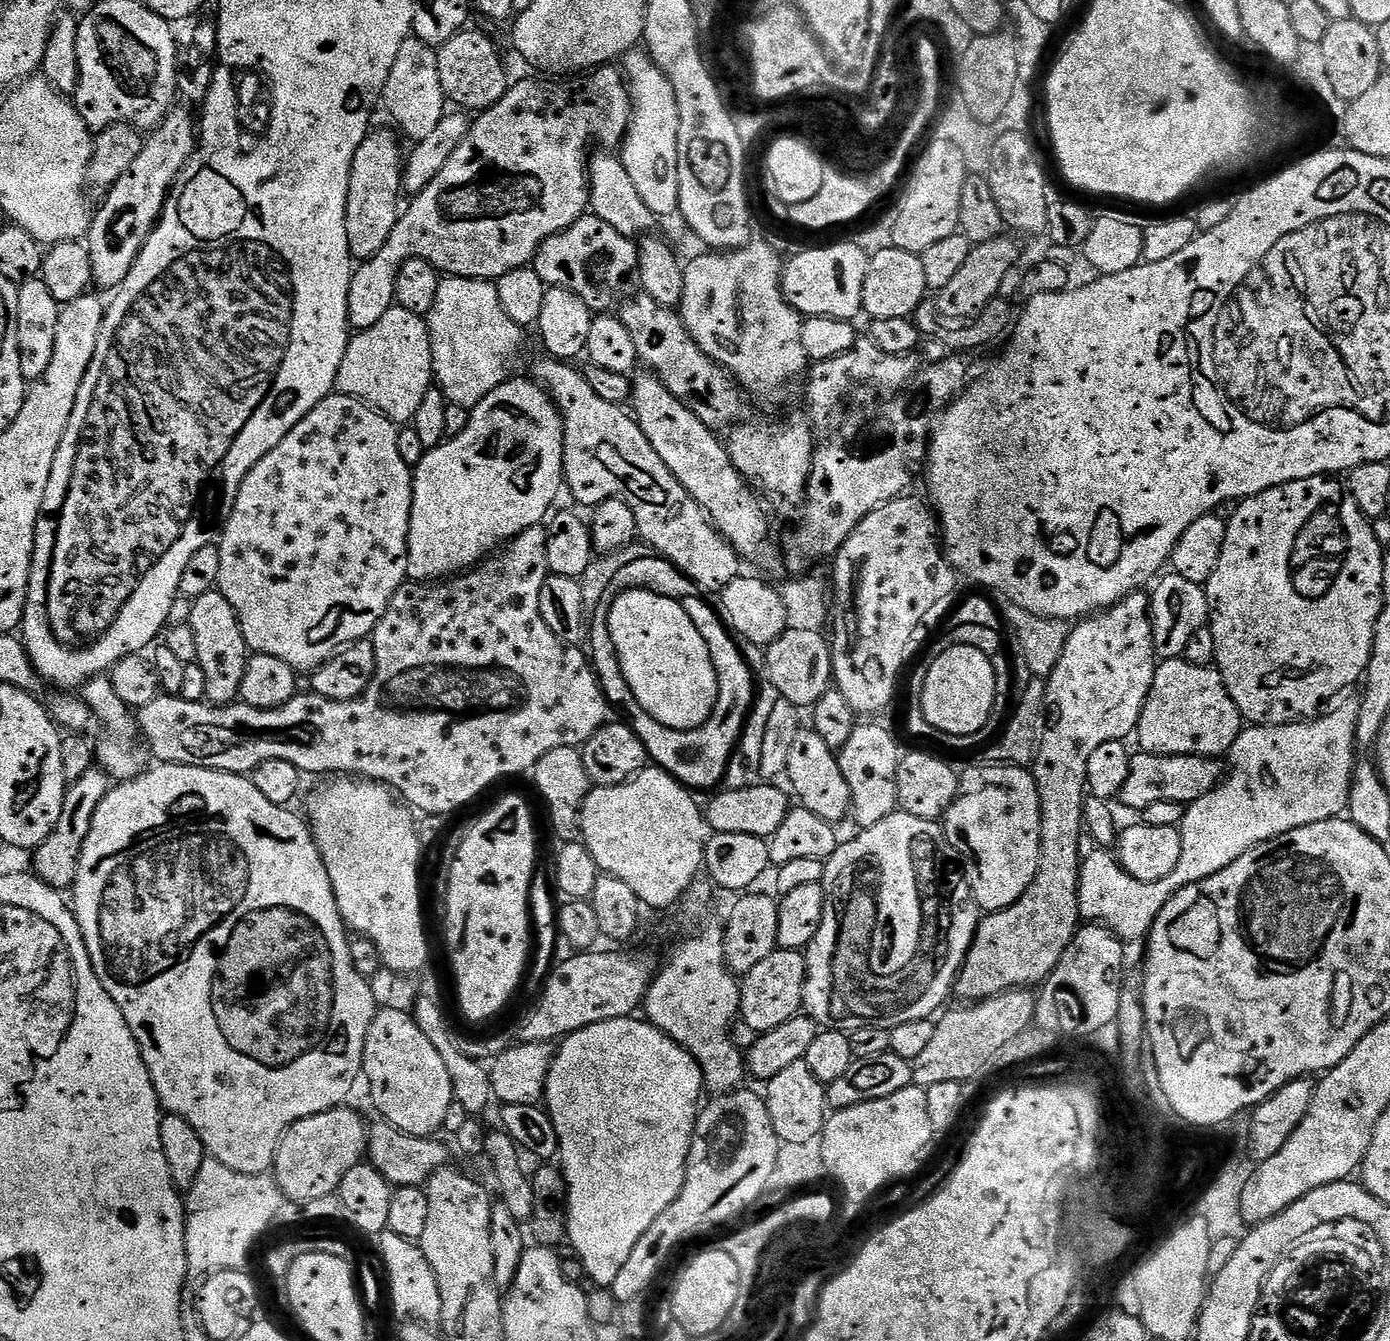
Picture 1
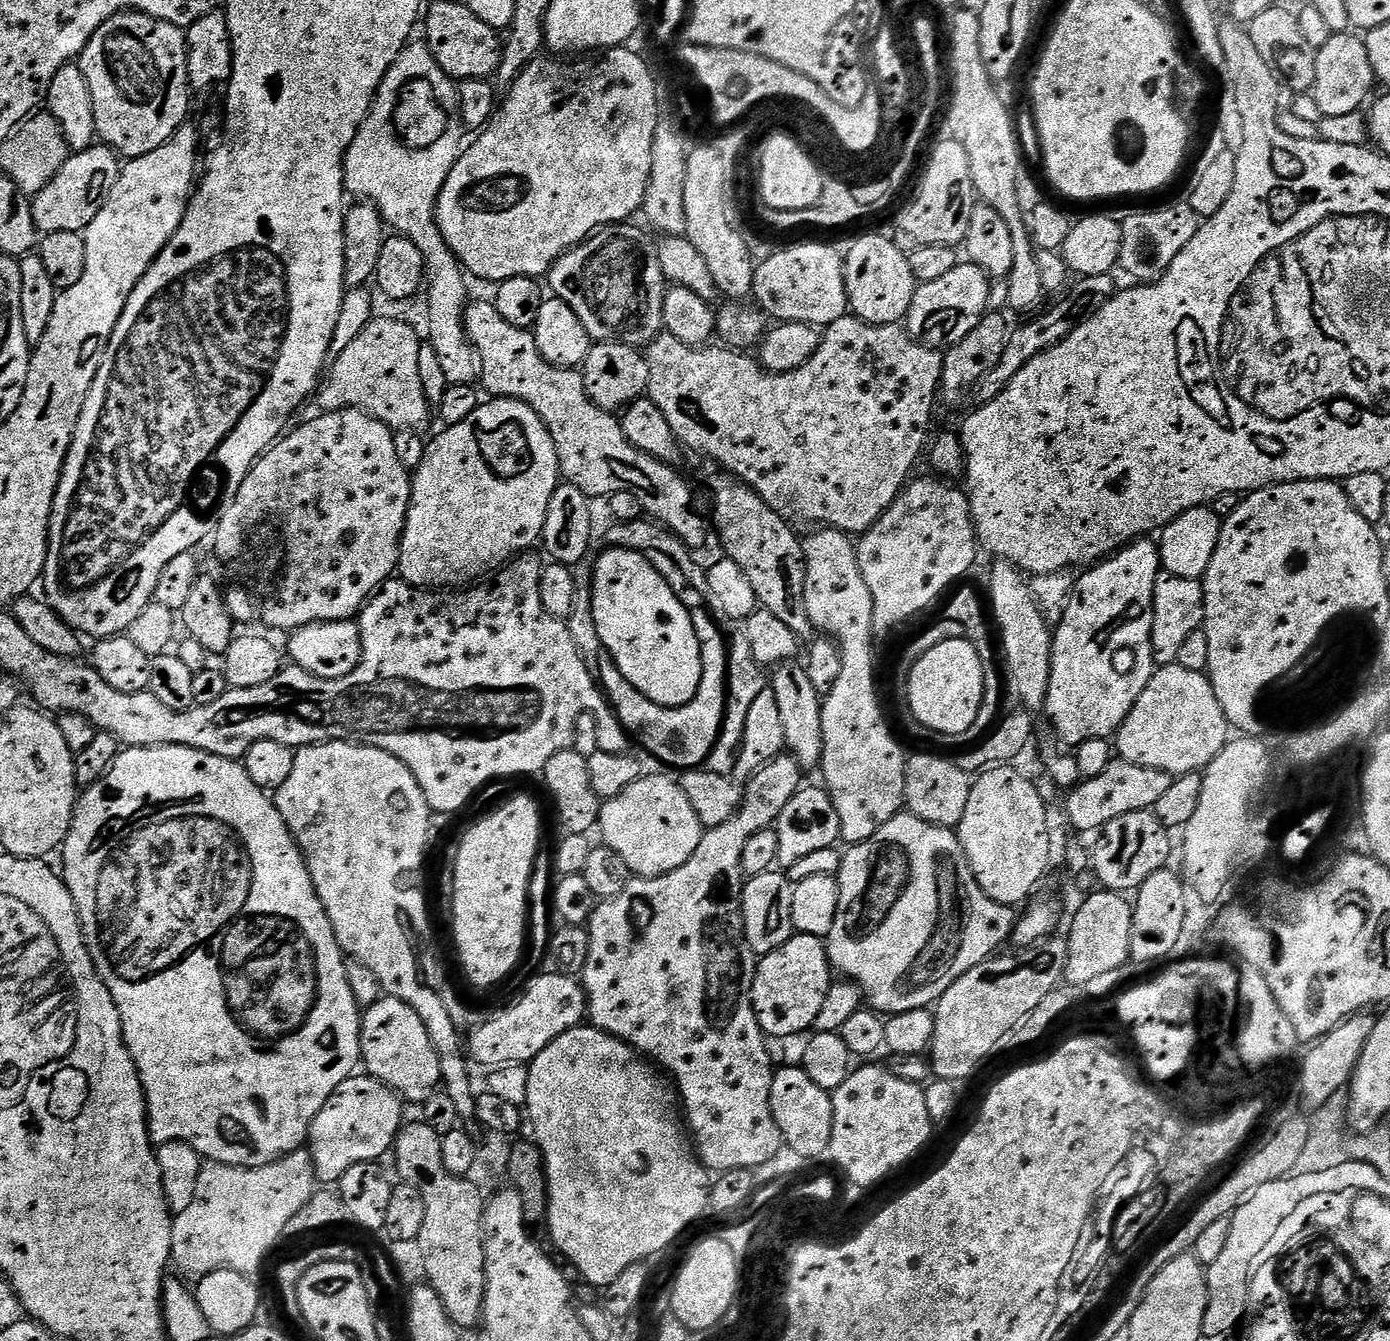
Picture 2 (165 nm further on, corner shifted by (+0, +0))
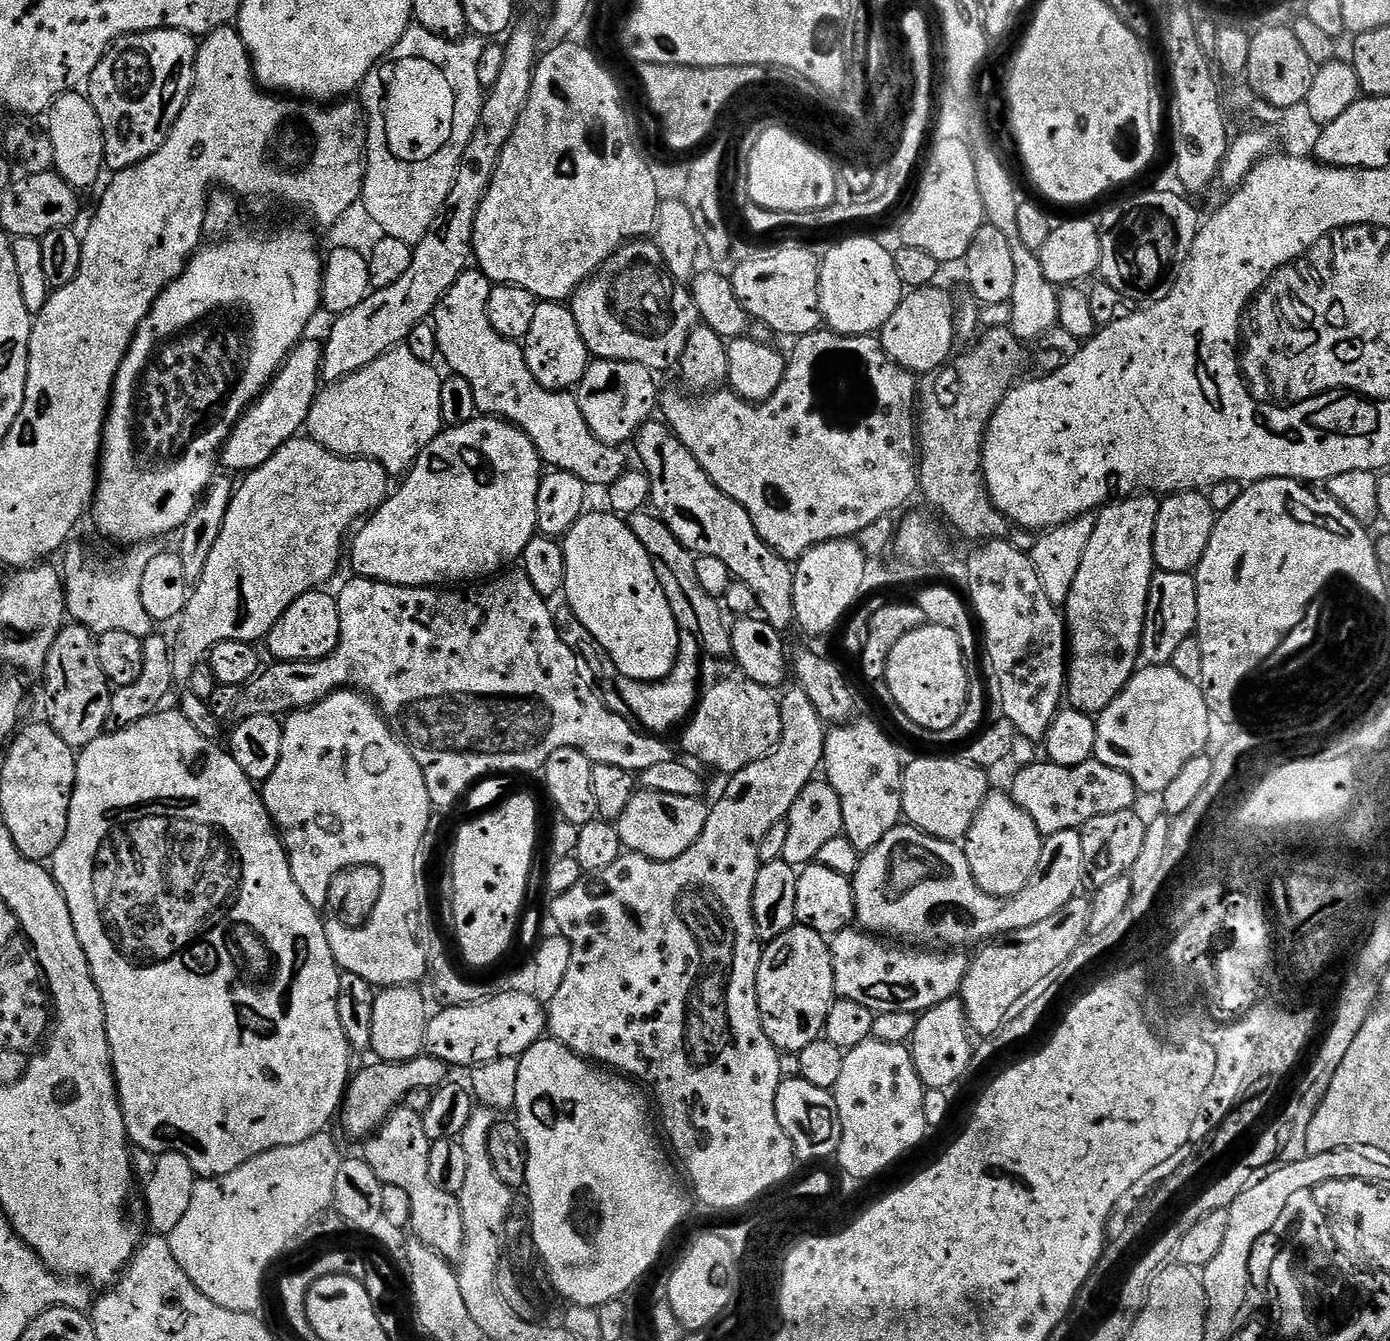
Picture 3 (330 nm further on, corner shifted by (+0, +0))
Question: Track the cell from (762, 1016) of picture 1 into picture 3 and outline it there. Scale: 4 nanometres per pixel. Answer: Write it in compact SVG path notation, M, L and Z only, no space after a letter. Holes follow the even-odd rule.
M798 923L793 924L790 930L786 930L786 934L767 941L760 953L756 993L758 1010L762 1018L762 1030L766 1030L766 1038L770 1038L772 1045L781 1053L799 1053L806 1050L810 1042L823 1037L826 1018L832 1009L832 1001L837 999L829 941L822 934L818 934L818 930L810 930L805 924Z

